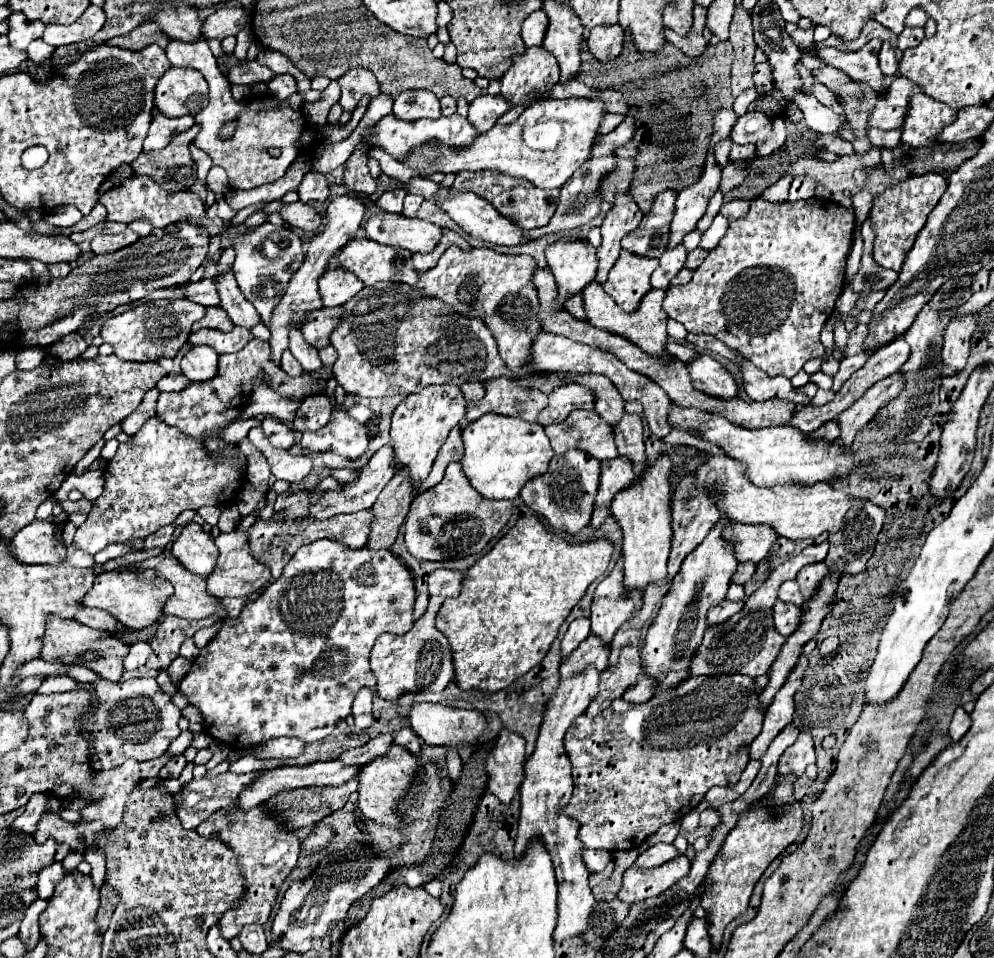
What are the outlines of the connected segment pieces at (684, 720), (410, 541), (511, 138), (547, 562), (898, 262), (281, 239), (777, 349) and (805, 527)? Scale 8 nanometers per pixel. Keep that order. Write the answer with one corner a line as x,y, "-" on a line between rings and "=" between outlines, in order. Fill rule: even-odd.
724,674
724,676
696,676
696,678
688,678
682,684
662,690
658,694
654,694
646,704
632,704
626,702
624,698
616,698
612,700
612,704
600,712
594,718
588,716
580,716
572,722
572,726
566,732
564,738
564,746
566,746
566,754
572,762
572,778
574,778
574,790
572,790
572,798
570,802
562,808
562,812
568,818
574,818
580,824
578,830
578,838
586,848
602,848
602,850
628,850
628,848
638,848
644,838
648,838
650,834
654,834
662,824
670,824
670,822
678,822
688,810
696,808
702,798
704,792
712,786
732,786
740,780
742,770
746,768
748,760
750,760
750,744
752,740
760,734
762,730
762,722
764,722
764,710
760,706
758,700
758,690
756,690
756,682
752,676
744,676
744,674
=
458,462
448,464
440,484
418,494
406,516
406,548
420,560
454,560
478,554
508,522
514,502
488,500
472,488
=
542,98
542,100
534,100
512,124
496,124
494,128
490,128
484,134
478,134
474,138
472,144
456,148
456,146
448,146
448,144
440,144
440,142
426,142
414,150
408,150
402,158
398,158
406,168
416,170
416,172
426,172
426,174
434,174
434,172
460,172
460,170
496,170
500,174
512,176
512,178
524,178
530,184
534,184
536,188
560,188
564,186
564,182
572,176
572,172
576,168
580,168
580,164
584,160
588,160
594,136
598,134
598,124
604,116
604,104
598,100
586,100
586,98
566,98
566,100
550,100
550,98
-
426,152
438,152
436,162
432,162
=
522,516
486,556
468,568
468,578
462,584
462,592
456,598
446,598
438,610
436,628
452,646
456,684
464,690
478,688
496,692
510,686
530,668
538,666
550,650
550,644
558,636
558,628
570,610
584,596
586,588
606,572
612,550
614,544
606,538
572,544
546,530
536,516
=
928,172
922,176
910,176
896,186
888,186
884,192
874,196
872,204
872,224
876,230
876,240
874,240
874,260
882,268
890,268
894,272
900,272
904,256
910,252
914,246
914,240
918,232
924,228
928,212
938,204
940,196
948,188
948,182
938,174
938,172
=
262,224
258,228
252,228
252,230
248,230
242,236
252,236
252,240
244,238
244,240
236,240
234,242
236,260
234,260
232,270
234,270
236,282
238,282
238,286
242,290
242,294
246,296
246,300
258,310
262,322
266,326
270,326
272,310
282,300
284,288
288,286
292,274
300,268
300,264
304,260
302,242
300,242
298,234
294,234
290,228
282,228
282,230
274,230
272,232
272,224
-
268,238
270,238
270,246
272,246
272,242
278,246
278,256
276,258
268,258
264,254
264,246
268,244
=
755,198
751,201
748,216
742,220
730,220
726,236
694,270
694,278
688,284
668,288
662,308
670,318
682,322
688,332
712,334
730,348
750,356
756,368
770,376
782,374
792,378
808,360
821,358
821,370
833,377
839,369
839,362
826,353
824,344
820,342
820,330
830,318
834,302
844,286
844,268
852,244
852,230
854,210
842,208
832,200
810,198
790,204
=
710,456
698,468
696,480
698,486
708,486
712,490
724,492
724,498
720,500
720,510
730,520
742,524
768,524
776,528
780,536
786,536
790,540
818,538
824,532
834,534
840,530
846,512
866,502
866,498
850,498
846,492
834,490
830,484
816,484
814,488
802,488
800,484
758,488
750,482
748,468
728,456

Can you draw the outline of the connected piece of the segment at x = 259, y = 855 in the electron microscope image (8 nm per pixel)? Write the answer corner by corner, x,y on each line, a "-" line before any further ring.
238,802
232,804
232,808
222,808
220,812
212,814
208,820
204,820
196,832
206,838
216,838
224,842
238,858
238,862
244,868
244,896
240,900
240,906
226,910
226,914
218,920
218,930
220,934
230,940
238,936
240,928
244,924
264,924
266,918
272,912
272,906
276,902
276,892
282,884
282,880
292,872
296,866
298,854
300,854
300,840
294,832
284,830
278,822
268,818
260,808
252,808
250,812
238,812
236,810

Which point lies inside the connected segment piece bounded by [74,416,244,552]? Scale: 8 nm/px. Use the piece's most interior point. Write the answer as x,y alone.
161,473

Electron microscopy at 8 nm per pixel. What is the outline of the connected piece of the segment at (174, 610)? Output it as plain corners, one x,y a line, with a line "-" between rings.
160,552
152,558
146,558
142,562
134,562
130,564
130,570
138,570
138,572
146,572
146,570
152,570
156,572
156,576
168,580
172,586
174,586
174,594
164,602
162,606
162,614
168,616
168,614
174,614
174,616
180,616
180,618
186,618
186,620
200,620
200,618
206,618
206,616
212,616
212,612
220,612
220,616
224,616
224,610
218,606
218,600
214,596
208,596
206,588
204,588
204,576
196,576
192,572
188,572
174,556
172,552

